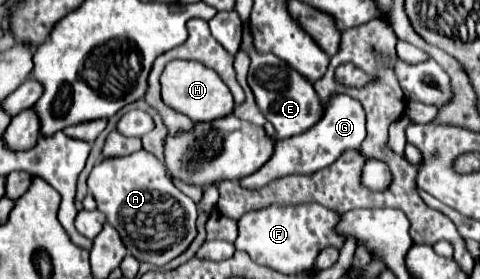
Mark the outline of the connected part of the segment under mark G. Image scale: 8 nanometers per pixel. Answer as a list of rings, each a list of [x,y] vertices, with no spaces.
[[[335,93],[329,97],[327,111],[315,127],[311,127],[309,131],[305,131],[301,135],[277,141],[275,153],[269,159],[269,163],[263,165],[257,173],[241,179],[241,185],[249,187],[249,189],[259,189],[259,187],[267,185],[267,181],[273,181],[273,179],[283,177],[283,175],[315,173],[315,171],[331,165],[335,159],[339,159],[339,155],[343,151],[357,149],[363,139],[365,139],[365,111],[363,111],[363,107],[353,97],[343,95],[343,93]]]

